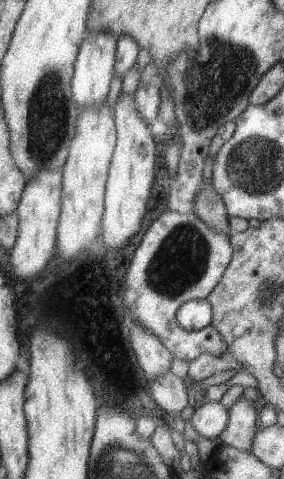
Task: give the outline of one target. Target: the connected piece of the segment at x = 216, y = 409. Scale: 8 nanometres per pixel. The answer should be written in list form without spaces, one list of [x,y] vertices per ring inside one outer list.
[[[204,402],[194,409],[190,425],[199,436],[214,439],[227,426],[227,409],[217,402]]]

